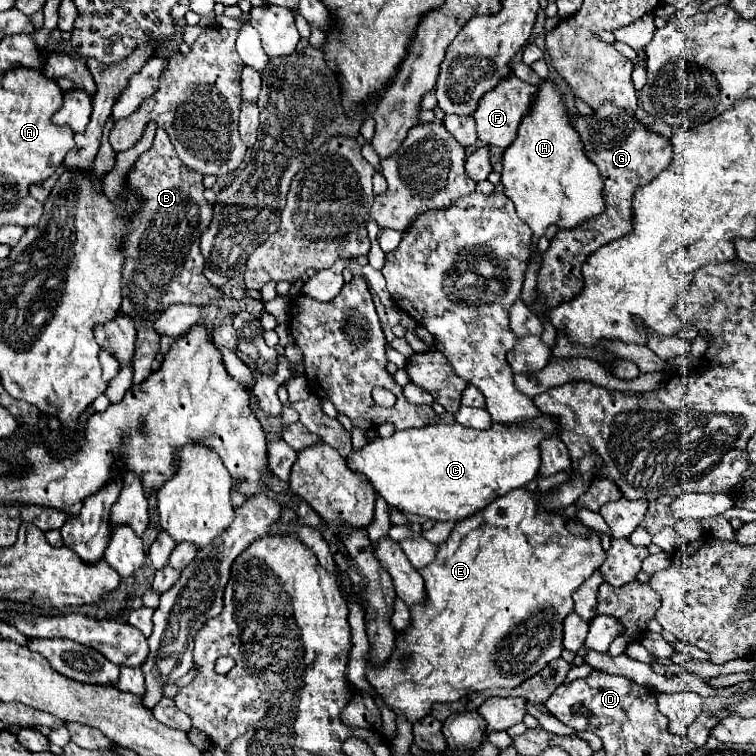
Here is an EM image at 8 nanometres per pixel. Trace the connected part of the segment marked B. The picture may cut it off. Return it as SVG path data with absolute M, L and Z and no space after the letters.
M157 131L151 149L147 149L135 161L135 167L129 173L129 187L141 193L143 213L133 217L133 233L129 235L129 241L125 241L121 311L131 315L135 321L137 341L135 341L135 355L133 355L133 369L135 369L133 385L141 385L151 375L151 363L159 351L159 335L153 333L153 323L157 321L157 317L173 303L193 303L199 307L207 307L215 299L223 297L223 291L219 287L209 287L209 281L203 275L205 259L199 249L199 237L209 227L209 221L213 219L213 207L203 197L203 175L179 161L165 131Z

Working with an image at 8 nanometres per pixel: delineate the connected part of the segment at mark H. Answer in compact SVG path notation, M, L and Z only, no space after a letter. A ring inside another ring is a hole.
M551 81L539 85L529 117L519 127L513 145L503 153L501 171L503 193L515 203L517 215L531 227L533 237L541 237L549 225L575 229L603 213L603 181L597 167L581 153L581 141L571 127L569 113L557 87Z

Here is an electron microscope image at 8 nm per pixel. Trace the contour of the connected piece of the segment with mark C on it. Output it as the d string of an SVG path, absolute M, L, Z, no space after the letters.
M541 417L541 425L529 425L529 429L505 429L503 425L493 425L487 431L477 431L463 427L459 423L445 425L425 425L417 429L395 431L391 437L375 437L359 451L351 451L347 455L347 465L353 473L361 473L369 479L379 497L385 499L389 507L397 507L403 513L421 515L433 521L461 521L483 507L487 507L497 497L505 493L529 485L541 463L541 455L537 453L537 441L545 437L545 433L557 435L557 425L549 421L549 417Z

